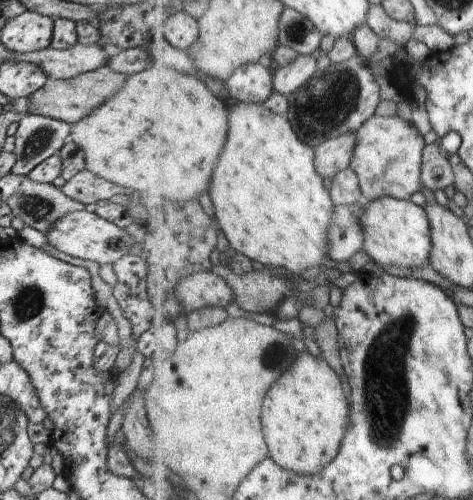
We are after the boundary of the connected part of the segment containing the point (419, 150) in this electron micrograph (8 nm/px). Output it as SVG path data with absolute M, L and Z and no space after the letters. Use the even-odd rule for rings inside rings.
M374 114L357 133L358 144L352 168L358 171L364 192L371 200L388 196L410 200L426 186L424 160L428 142L412 120L404 120L399 115Z

